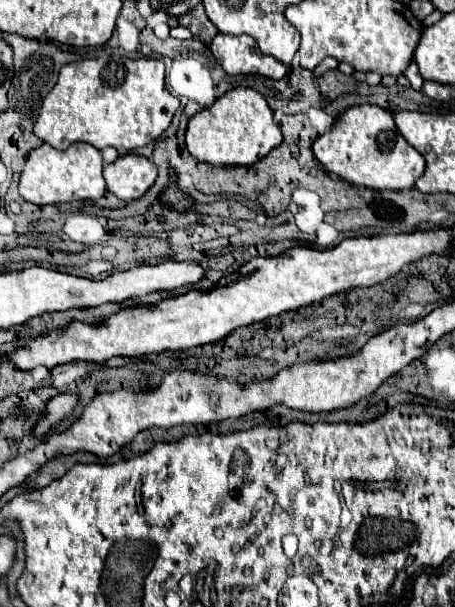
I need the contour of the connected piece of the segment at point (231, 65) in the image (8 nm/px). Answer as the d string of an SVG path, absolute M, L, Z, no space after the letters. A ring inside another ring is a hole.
M217 34L211 40L209 50L219 60L223 70L231 76L261 74L279 80L287 74L287 66L283 62L275 60L269 54L263 54L257 42L245 34L239 36Z

